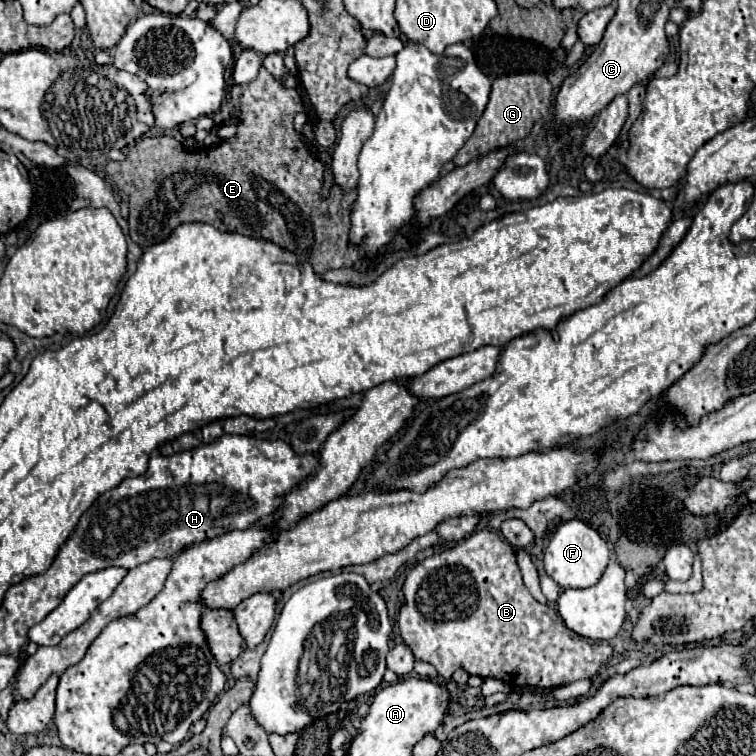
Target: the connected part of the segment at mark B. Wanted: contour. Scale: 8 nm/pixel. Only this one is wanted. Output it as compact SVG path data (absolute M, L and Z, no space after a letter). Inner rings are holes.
M474 531L470 533L466 539L462 539L460 543L456 543L452 549L446 549L446 551L440 551L440 553L434 553L432 557L426 557L424 561L416 563L416 567L408 573L404 585L402 585L402 593L404 593L404 605L400 607L400 615L398 615L398 627L400 627L400 635L404 639L406 645L412 647L414 651L414 657L416 659L422 659L422 661L428 661L436 667L438 675L444 677L446 681L450 681L452 673L456 669L466 669L470 675L478 675L478 677L496 677L496 679L502 679L506 685L518 685L518 687L540 687L540 689L552 689L552 687L560 687L560 685L566 685L566 683L572 683L576 679L584 679L584 677L596 677L598 669L612 657L612 647L606 645L606 641L590 641L590 639L584 639L580 635L576 635L574 631L570 631L566 627L566 623L562 621L562 617L558 615L558 611L550 605L542 605L538 603L530 591L524 587L522 583L522 573L518 569L518 563L516 563L516 553L512 549L510 543L506 543L500 535L492 533L492 531Z

